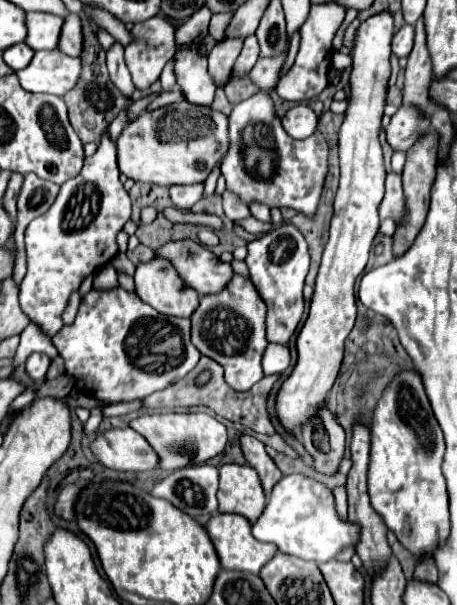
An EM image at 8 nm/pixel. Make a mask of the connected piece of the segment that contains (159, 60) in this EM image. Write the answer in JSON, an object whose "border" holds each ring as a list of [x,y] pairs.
{"border":[[[162,17],[136,23],[132,27],[136,41],[124,51],[126,67],[132,73],[136,89],[148,89],[162,73],[164,65],[176,53],[174,27]]]}

